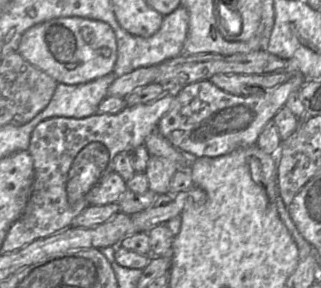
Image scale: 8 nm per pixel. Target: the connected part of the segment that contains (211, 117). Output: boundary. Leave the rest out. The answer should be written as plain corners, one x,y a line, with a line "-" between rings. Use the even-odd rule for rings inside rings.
296,73
271,90
248,96
228,93
209,79
190,83
175,91
174,101
159,120
156,130
176,149
191,158
219,157
256,144
266,123
285,106
290,93
299,90
304,82
305,78

